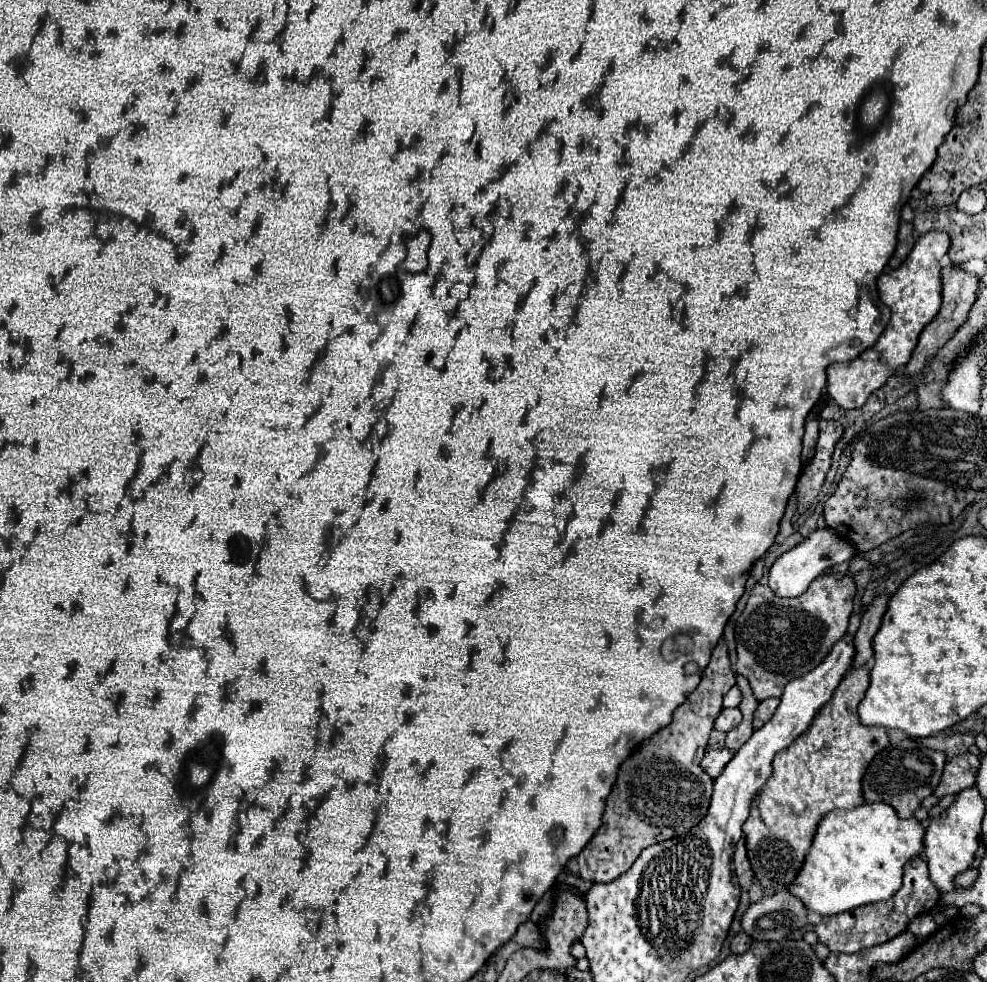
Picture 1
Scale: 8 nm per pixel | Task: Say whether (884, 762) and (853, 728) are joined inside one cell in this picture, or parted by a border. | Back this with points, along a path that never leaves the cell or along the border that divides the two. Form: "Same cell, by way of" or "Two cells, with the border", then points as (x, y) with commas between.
Two cells, with the border (864, 802), (862, 792), (864, 774), (867, 772), (874, 756), (880, 752), (881, 747), (886, 747), (889, 744)

